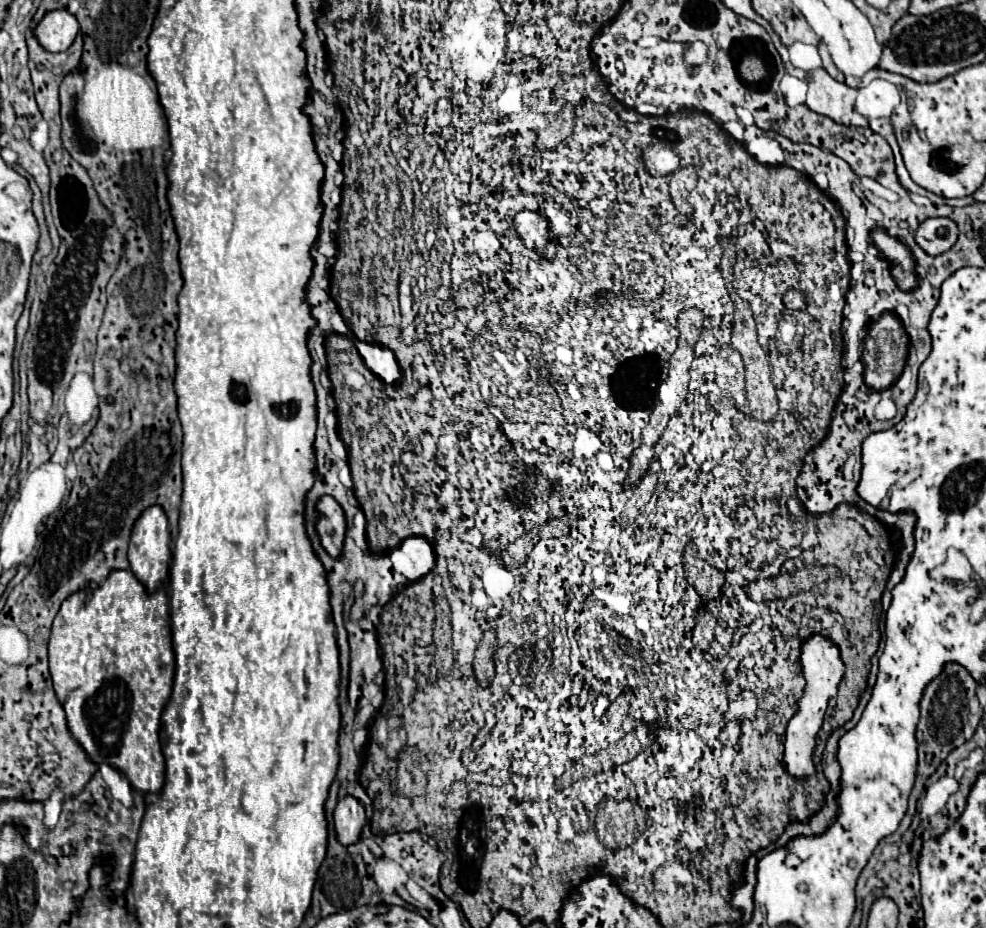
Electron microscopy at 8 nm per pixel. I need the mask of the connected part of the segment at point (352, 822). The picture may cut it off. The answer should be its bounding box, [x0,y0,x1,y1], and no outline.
[334,795,366,845]

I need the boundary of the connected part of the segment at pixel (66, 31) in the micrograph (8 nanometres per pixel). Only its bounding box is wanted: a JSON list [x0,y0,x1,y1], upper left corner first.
[34,9,80,51]

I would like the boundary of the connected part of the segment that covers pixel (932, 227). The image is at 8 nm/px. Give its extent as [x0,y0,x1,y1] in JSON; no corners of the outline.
[916,217,958,257]

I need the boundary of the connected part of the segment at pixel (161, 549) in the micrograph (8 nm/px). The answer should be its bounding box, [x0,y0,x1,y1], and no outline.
[128,505,170,591]

